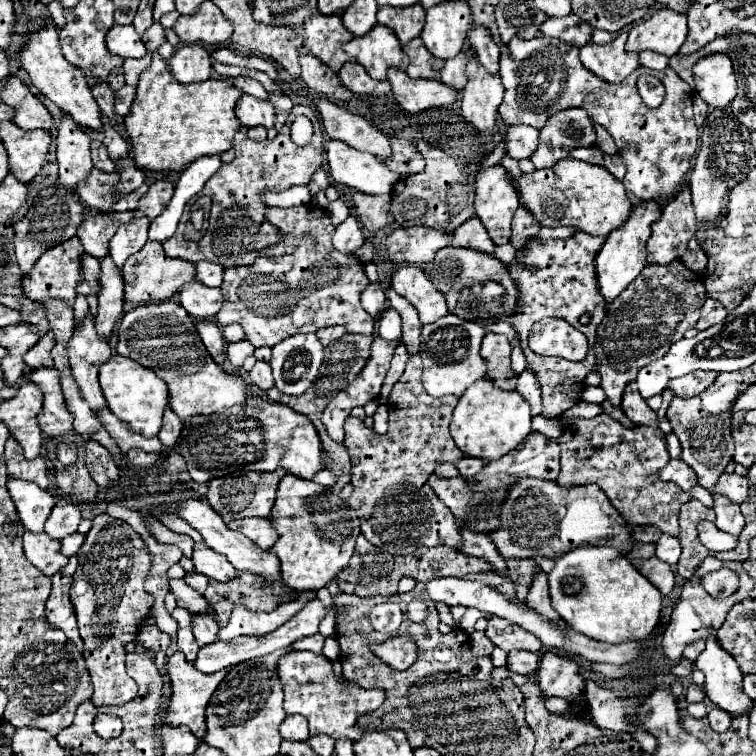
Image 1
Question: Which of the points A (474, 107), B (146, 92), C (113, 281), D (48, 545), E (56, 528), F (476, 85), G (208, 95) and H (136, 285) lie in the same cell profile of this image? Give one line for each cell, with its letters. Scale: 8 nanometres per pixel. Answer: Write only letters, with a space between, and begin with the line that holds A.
A F
B G
C
D
E
H

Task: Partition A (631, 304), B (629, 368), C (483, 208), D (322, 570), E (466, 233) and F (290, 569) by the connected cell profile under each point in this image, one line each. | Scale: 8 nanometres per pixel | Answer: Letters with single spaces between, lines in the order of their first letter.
A B
C
D F
E

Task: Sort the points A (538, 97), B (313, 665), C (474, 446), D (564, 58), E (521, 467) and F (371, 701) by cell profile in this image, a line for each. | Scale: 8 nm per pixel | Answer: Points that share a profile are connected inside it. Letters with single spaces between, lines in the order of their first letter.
A D
B F
C
E

